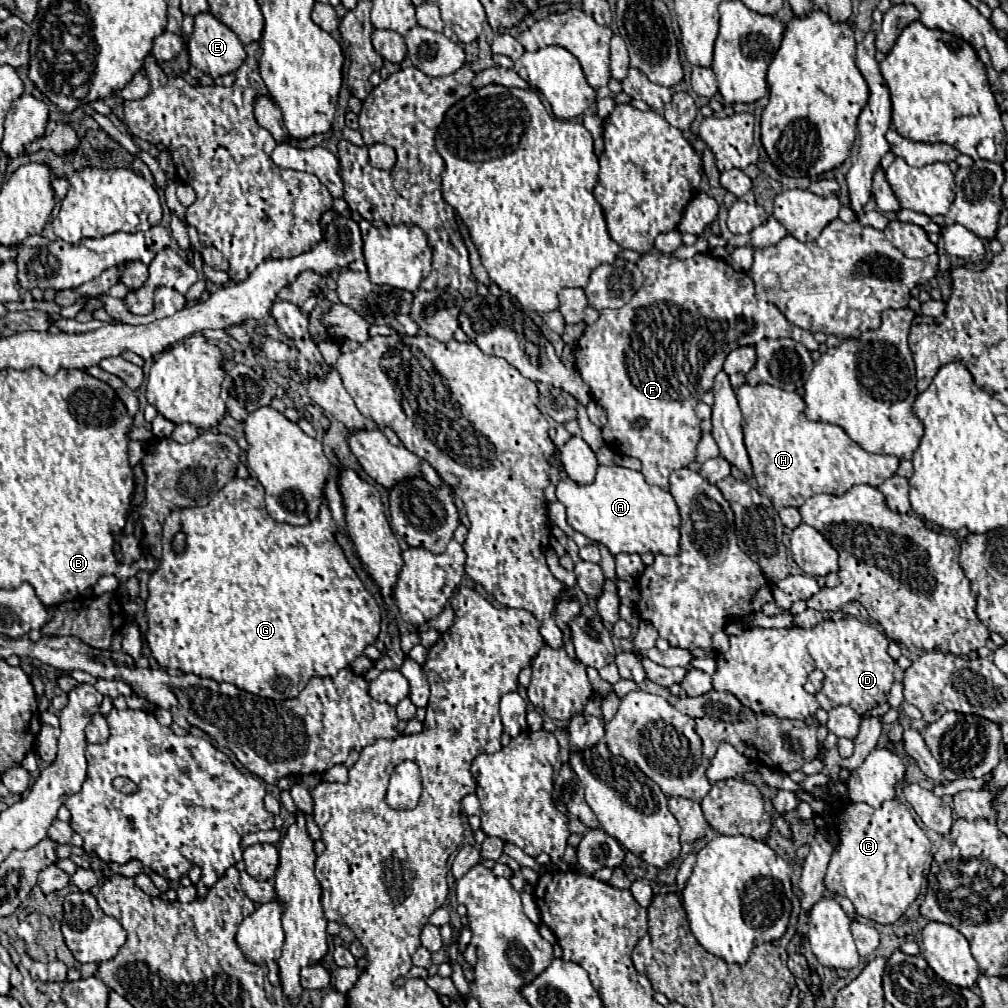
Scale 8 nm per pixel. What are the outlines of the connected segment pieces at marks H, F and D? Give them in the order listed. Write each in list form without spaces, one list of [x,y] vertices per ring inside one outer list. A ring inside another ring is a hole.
[[[748,382],[742,384],[736,390],[740,410],[742,410],[742,430],[744,430],[744,444],[754,468],[754,478],[758,482],[758,488],[764,496],[768,496],[776,510],[784,506],[800,508],[808,498],[816,494],[832,494],[842,496],[852,486],[858,484],[870,484],[880,486],[886,478],[896,474],[898,458],[888,454],[870,454],[864,452],[850,436],[836,424],[822,424],[822,422],[810,422],[804,416],[804,400],[796,392],[788,392],[782,388],[774,388],[770,384],[756,384],[750,386]]]
[[[642,254],[638,268],[644,274],[640,292],[636,292],[618,314],[604,310],[592,326],[586,326],[578,342],[576,368],[582,380],[590,386],[592,398],[608,416],[608,422],[602,428],[606,446],[620,456],[638,458],[646,482],[668,490],[670,472],[696,460],[700,420],[696,418],[694,408],[698,396],[712,388],[714,376],[720,372],[732,350],[740,346],[756,346],[762,339],[792,338],[812,352],[818,350],[818,342],[808,330],[792,326],[775,305],[759,300],[750,274],[736,272],[722,258],[696,254],[690,260],[678,260],[664,254]]]
[[[846,616],[840,622],[822,620],[814,628],[750,628],[738,636],[730,636],[730,648],[724,654],[716,656],[716,672],[714,672],[714,690],[724,690],[734,694],[744,706],[752,708],[754,712],[768,712],[780,718],[792,720],[806,720],[814,716],[816,710],[832,710],[840,704],[852,706],[854,712],[866,714],[868,710],[886,704],[890,686],[894,682],[894,666],[896,660],[888,654],[888,638],[880,630],[872,628],[866,622],[860,622],[852,616]],[[814,670],[824,672],[822,690],[816,694],[808,694],[804,684]]]

